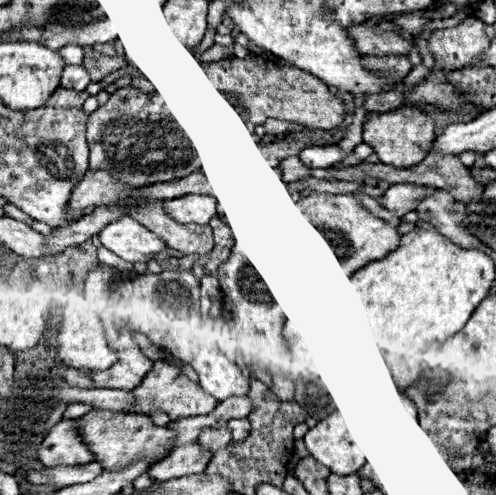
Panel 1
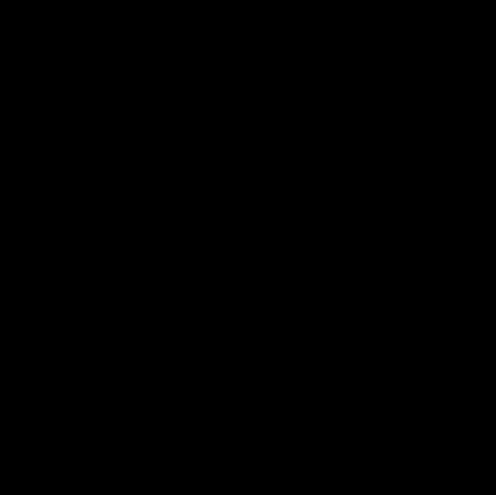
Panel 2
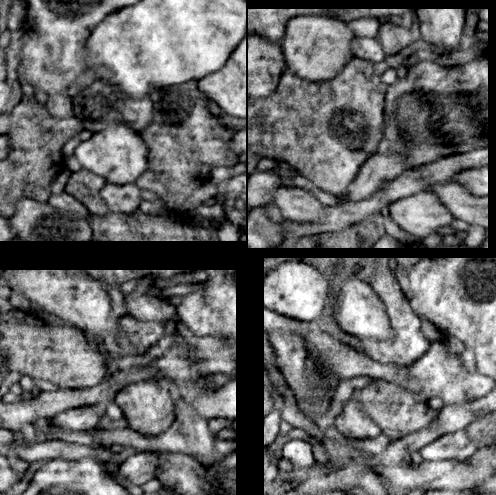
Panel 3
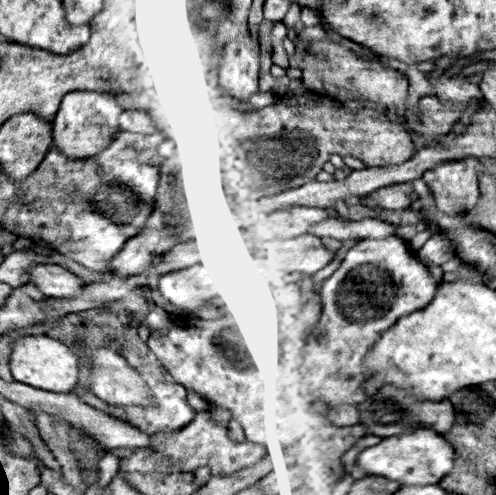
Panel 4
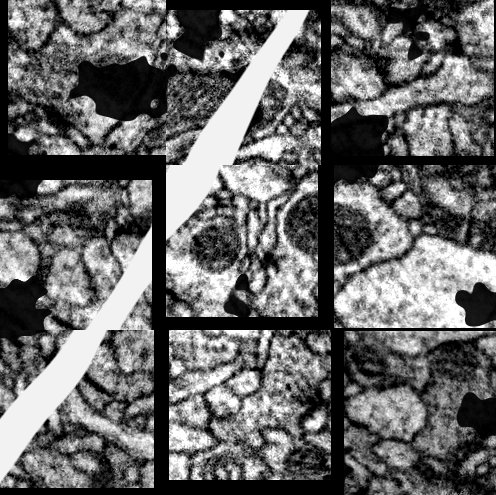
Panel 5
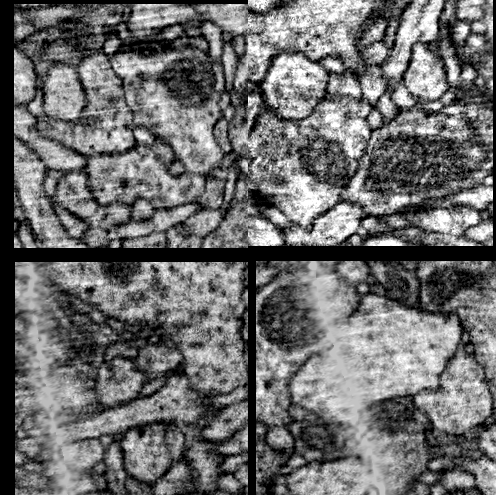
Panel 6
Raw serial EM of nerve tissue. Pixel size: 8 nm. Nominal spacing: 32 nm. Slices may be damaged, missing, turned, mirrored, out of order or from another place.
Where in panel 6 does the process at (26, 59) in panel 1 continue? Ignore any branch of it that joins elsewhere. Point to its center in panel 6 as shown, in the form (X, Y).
(293, 86)

